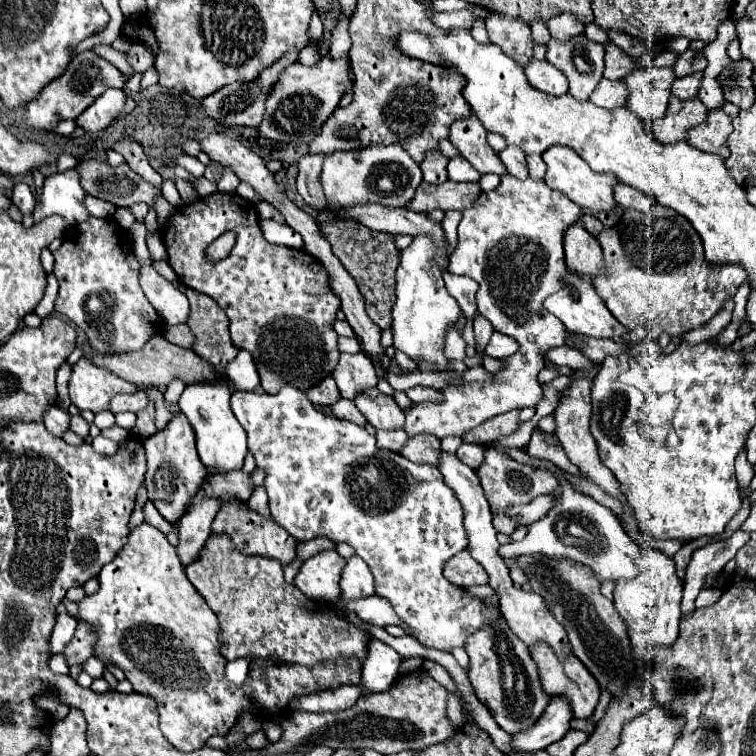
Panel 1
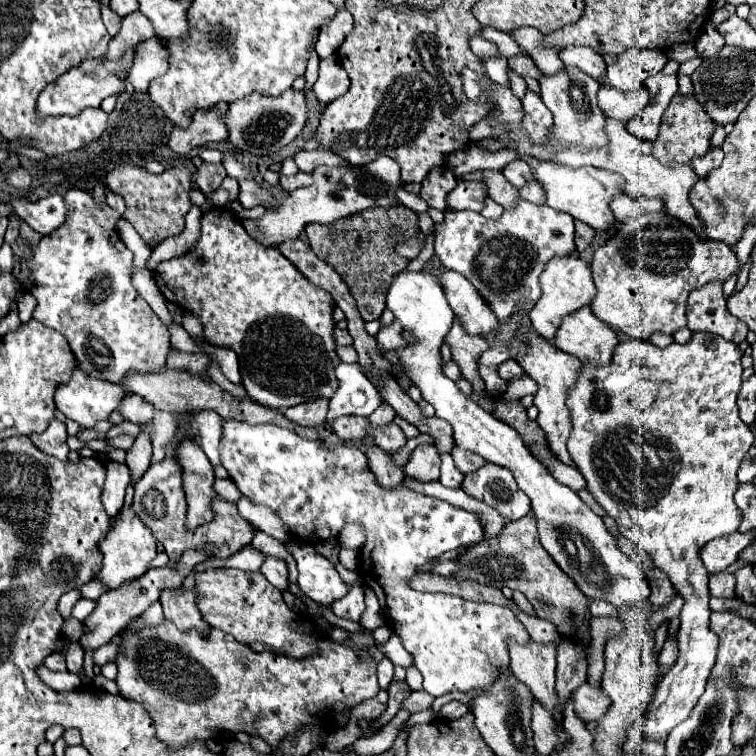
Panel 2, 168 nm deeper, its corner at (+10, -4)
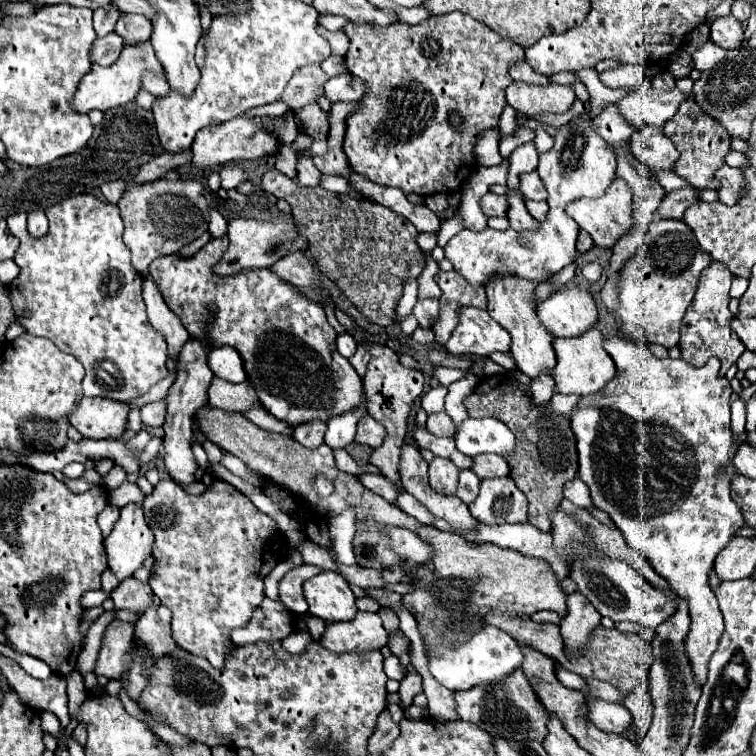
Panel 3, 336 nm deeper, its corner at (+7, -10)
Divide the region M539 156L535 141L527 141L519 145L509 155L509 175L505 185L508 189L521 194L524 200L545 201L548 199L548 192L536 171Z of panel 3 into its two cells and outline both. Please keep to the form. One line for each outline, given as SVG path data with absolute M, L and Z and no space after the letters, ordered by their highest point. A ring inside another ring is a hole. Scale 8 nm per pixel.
M527 141L519 145L515 151L509 155L509 175L506 186L516 193L520 194L518 189L518 179L522 173L533 172L537 170L539 161L539 151L535 147L535 141Z
M537 171L522 173L518 179L518 189L524 200L545 201L548 192Z

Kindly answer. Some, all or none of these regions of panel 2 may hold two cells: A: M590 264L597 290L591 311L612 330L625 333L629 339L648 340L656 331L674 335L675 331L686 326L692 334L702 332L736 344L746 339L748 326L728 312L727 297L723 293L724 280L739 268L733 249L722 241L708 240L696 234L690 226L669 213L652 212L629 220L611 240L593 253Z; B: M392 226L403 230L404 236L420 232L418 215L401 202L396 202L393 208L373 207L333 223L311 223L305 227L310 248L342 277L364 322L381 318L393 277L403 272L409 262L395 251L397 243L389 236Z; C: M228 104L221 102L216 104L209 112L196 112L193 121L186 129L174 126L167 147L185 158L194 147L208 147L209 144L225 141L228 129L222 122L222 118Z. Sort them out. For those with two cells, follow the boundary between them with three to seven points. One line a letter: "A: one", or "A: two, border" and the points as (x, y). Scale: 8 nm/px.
A: two, border (723, 281), (714, 279), (702, 287), (695, 288), (688, 295), (685, 307), (687, 325)
B: one
C: one

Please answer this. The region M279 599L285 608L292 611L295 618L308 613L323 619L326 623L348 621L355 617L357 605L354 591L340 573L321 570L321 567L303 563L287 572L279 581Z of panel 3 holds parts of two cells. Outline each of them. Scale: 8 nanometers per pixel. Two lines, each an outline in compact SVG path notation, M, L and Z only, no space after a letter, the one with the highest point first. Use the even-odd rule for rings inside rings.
M303 563L287 572L279 581L279 599L285 608L292 611L295 618L308 613L308 603L303 596L303 583L320 573L321 567Z
M321 570L303 583L303 596L308 603L309 614L326 623L348 621L355 617L357 605L354 591L340 573Z

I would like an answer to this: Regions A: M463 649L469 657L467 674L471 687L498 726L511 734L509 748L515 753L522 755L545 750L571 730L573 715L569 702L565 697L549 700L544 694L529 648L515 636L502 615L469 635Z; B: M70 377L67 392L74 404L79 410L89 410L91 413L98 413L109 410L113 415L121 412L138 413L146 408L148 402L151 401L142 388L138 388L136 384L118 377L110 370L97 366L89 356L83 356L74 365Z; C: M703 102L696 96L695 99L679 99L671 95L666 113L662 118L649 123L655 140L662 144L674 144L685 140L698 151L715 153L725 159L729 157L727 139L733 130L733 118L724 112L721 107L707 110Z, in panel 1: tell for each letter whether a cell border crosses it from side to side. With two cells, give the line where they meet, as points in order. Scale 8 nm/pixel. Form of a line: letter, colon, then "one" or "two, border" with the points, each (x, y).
A: two, border (550, 700), (533, 724), (511, 734)
B: two, border (139, 388), (133, 392), (118, 392), (109, 401), (109, 409)
C: two, border (707, 110), (705, 118), (685, 133), (685, 140)

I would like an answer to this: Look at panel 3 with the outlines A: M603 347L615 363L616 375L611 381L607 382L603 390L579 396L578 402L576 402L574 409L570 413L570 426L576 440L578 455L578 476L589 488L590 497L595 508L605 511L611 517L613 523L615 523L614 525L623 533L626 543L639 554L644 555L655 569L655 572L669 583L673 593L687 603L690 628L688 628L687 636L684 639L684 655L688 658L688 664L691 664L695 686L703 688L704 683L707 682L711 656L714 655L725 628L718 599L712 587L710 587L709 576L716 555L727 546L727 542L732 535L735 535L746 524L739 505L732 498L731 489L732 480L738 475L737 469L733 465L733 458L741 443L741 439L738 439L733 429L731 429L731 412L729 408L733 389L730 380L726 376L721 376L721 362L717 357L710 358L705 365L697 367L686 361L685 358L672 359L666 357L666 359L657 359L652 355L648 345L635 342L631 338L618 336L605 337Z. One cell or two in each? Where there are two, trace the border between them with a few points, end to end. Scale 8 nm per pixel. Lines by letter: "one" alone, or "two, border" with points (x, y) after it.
A: one

